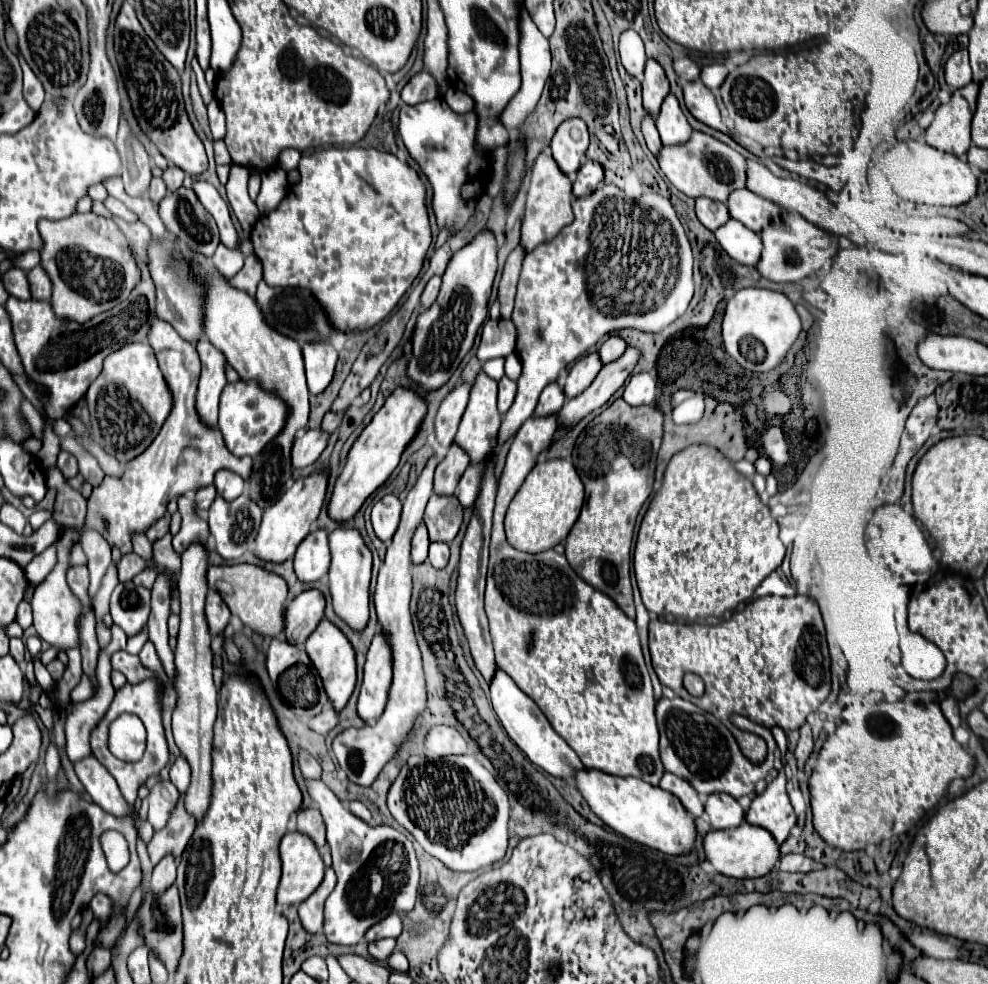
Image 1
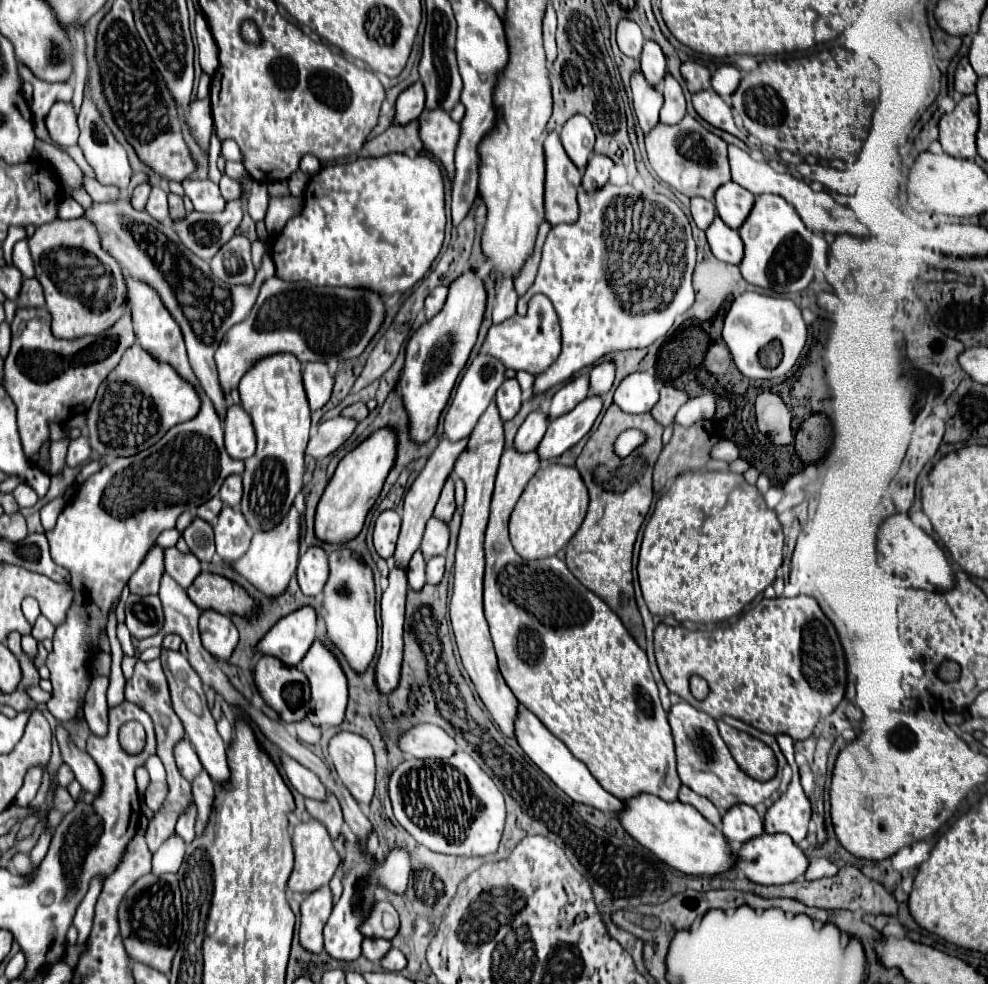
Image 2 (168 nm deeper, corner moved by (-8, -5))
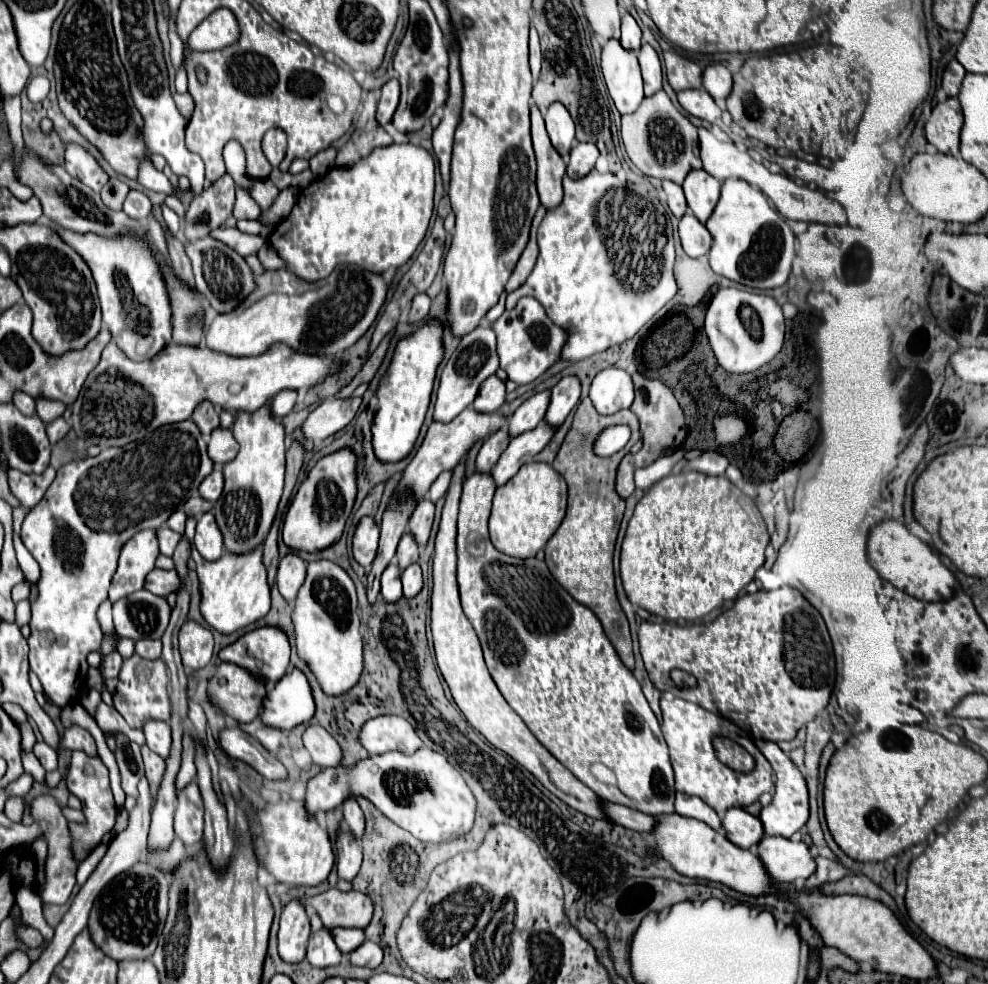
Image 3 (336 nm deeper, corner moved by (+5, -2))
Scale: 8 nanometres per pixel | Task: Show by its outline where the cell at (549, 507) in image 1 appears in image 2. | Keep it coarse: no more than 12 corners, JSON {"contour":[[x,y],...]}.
{"contour":[[550,463],[508,523],[524,559],[556,555],[588,509],[578,469]]}

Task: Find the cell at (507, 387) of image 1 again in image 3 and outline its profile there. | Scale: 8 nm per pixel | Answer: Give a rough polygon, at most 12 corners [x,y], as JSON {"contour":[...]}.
{"contour":[[489,376],[473,400],[477,412],[497,412],[505,384]]}

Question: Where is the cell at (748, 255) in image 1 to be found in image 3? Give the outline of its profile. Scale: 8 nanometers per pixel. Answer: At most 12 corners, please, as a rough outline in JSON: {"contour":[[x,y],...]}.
{"contour":[[691,212],[679,220],[683,252],[705,256],[711,248],[707,228]]}

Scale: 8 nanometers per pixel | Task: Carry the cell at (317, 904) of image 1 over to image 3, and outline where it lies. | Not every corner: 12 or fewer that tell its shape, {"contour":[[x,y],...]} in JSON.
{"contour":[[301,900],[281,912],[277,948],[283,962],[305,960],[309,918]]}

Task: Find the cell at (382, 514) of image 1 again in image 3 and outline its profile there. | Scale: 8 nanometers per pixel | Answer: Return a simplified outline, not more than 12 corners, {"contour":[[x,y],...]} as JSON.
{"contour":[[365,516],[353,534],[353,558],[369,568],[379,526]]}

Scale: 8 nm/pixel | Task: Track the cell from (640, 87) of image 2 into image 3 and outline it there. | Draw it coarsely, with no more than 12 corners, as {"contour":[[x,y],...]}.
{"contour":[[611,38],[601,50],[607,92],[621,114],[643,100],[635,50]]}

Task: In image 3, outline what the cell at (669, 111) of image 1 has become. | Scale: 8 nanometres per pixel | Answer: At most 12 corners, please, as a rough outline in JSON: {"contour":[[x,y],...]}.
{"contour":[[643,42],[637,52],[645,94],[661,90],[661,62]]}

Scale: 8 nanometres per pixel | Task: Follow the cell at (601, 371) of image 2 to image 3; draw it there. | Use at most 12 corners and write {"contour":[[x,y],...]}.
{"contour":[[561,378],[551,388],[543,422],[563,424],[577,406],[579,380]]}

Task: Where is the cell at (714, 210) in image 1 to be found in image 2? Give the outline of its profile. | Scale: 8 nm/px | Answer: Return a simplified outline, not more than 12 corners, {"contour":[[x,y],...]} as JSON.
{"contour":[[702,197],[690,199],[690,211],[696,225],[706,225],[718,217],[714,203]]}

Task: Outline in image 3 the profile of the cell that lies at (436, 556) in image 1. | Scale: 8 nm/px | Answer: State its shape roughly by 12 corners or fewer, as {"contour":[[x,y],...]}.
{"contour":[[419,564],[401,572],[403,598],[413,598],[423,588]]}

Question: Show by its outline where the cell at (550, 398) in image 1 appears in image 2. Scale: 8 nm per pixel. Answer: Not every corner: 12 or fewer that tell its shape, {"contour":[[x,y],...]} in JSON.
{"contour":[[532,411],[516,433],[514,447],[532,451],[542,441],[550,417]]}

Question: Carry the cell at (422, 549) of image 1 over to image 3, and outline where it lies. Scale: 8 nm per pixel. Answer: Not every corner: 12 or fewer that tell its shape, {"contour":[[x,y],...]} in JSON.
{"contour":[[395,560],[381,574],[381,598],[401,598],[401,570]]}

